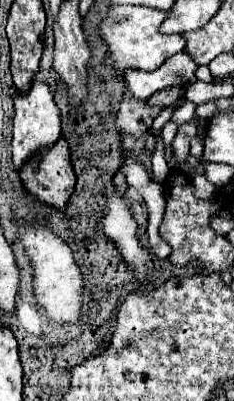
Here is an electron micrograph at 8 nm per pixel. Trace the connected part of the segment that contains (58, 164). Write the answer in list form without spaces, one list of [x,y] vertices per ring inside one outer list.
[[[61,136],[53,148],[37,152],[19,170],[25,188],[41,202],[63,208],[75,188],[75,172],[69,160],[69,146]]]

